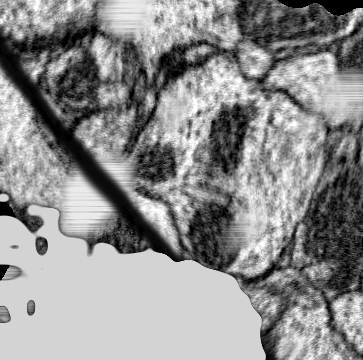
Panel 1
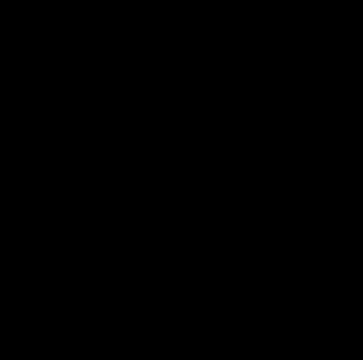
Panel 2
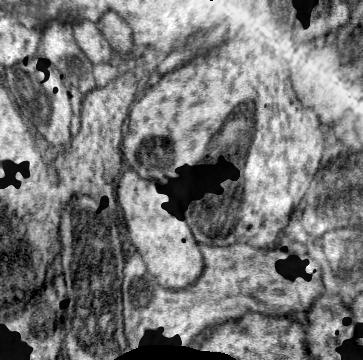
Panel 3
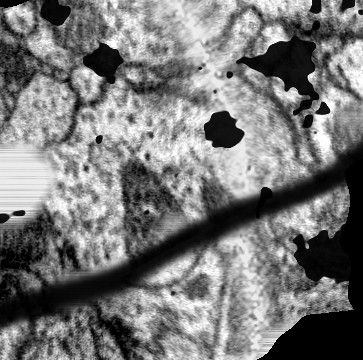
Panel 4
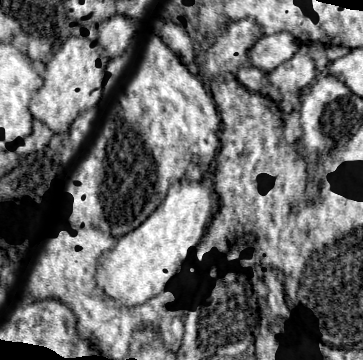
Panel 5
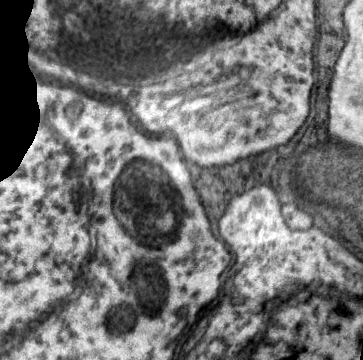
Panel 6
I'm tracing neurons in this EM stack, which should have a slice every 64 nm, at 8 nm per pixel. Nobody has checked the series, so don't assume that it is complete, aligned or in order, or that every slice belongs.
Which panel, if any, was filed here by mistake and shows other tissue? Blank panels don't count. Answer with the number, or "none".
6

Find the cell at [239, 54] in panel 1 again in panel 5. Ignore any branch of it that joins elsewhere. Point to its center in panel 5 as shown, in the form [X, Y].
[113, 33]

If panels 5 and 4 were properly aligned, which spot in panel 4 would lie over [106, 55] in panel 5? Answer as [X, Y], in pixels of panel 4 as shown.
[76, 97]

